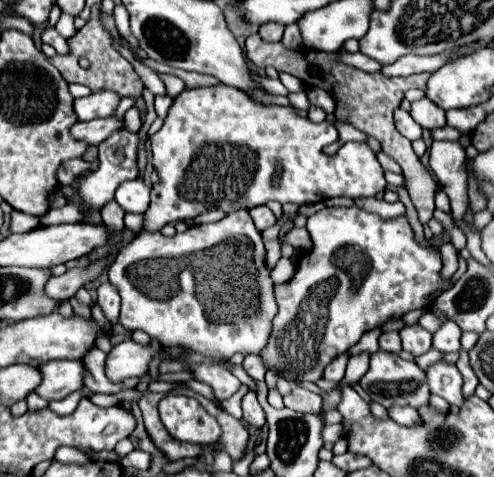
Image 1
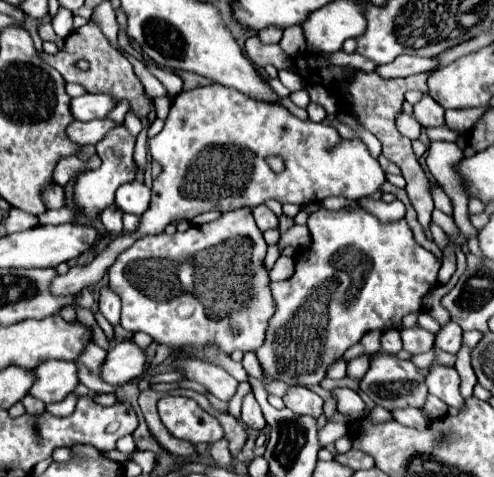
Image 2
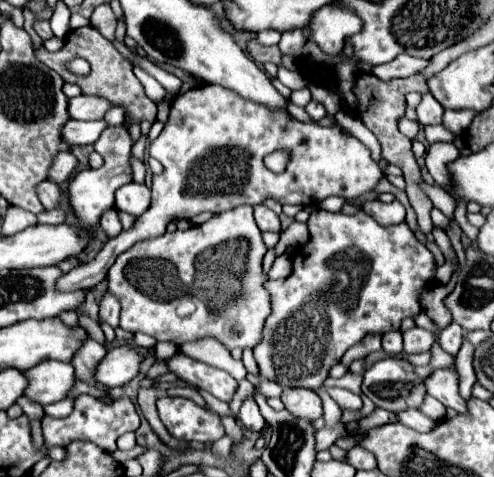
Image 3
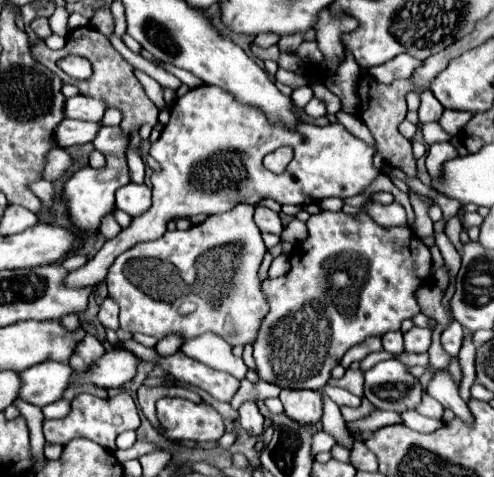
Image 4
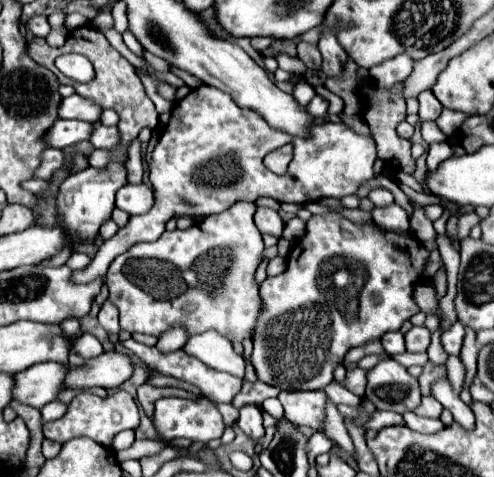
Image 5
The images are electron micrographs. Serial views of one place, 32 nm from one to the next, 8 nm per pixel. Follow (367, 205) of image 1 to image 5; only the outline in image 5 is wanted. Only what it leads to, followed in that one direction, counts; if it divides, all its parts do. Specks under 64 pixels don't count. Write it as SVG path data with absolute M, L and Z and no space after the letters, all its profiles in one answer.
M392 204L392 206L386 206L386 208L374 208L372 218L374 218L374 224L378 228L390 230L390 232L406 232L406 230L410 230L408 214L398 204Z

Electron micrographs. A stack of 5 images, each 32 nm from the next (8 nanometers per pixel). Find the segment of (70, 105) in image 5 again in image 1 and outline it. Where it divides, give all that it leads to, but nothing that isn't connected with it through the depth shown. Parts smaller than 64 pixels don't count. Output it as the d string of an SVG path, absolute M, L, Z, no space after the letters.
M102 90L84 98L74 100L74 112L78 120L94 120L94 118L106 118L110 116L118 106L120 96L110 90Z

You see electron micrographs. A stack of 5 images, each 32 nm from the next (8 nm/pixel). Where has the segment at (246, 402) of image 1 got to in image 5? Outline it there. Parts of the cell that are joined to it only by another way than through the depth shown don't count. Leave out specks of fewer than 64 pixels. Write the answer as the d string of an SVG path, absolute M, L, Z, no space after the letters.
M242 406L240 408L240 418L236 422L240 426L240 430L252 438L252 440L260 440L264 436L264 426L262 426L262 412L256 406Z

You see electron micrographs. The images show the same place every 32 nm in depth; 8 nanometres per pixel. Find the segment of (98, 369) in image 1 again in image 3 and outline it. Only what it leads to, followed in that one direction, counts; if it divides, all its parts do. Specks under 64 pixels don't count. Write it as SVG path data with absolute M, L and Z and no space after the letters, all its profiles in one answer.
M86 338L84 344L82 344L82 348L80 348L80 350L74 354L74 358L72 358L72 366L74 366L74 370L76 370L76 378L82 380L82 382L86 382L86 384L104 388L104 386L96 384L96 382L92 380L94 368L96 368L96 364L104 358L104 354L106 354L106 348L104 348L102 344L98 344L94 338Z

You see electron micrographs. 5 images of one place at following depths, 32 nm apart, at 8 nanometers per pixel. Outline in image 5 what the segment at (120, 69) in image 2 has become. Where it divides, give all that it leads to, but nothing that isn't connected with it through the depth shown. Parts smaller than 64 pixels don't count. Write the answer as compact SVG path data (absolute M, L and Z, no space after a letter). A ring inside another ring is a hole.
M82 26L82 28L76 28L76 34L68 34L66 38L66 44L60 46L60 48L52 48L48 46L48 42L44 38L34 38L26 44L26 52L32 60L36 60L40 66L52 70L56 74L56 78L60 80L60 84L70 84L76 94L80 94L82 98L86 100L92 100L94 104L100 104L100 108L112 108L118 116L120 116L120 122L118 122L118 130L120 130L120 144L108 152L104 150L94 150L90 154L90 166L92 168L106 168L112 160L120 160L120 164L124 164L128 160L128 146L132 144L132 140L138 136L138 132L142 128L156 128L158 126L158 114L154 110L154 104L152 100L146 96L144 92L144 86L140 82L140 78L136 76L136 70L134 66L124 58L120 56L120 52L116 52L108 40L104 38L102 32L96 32L96 28L90 28L90 26ZM66 52L76 52L76 54L82 54L86 56L94 70L96 70L96 76L92 82L88 84L80 84L80 82L74 82L70 78L66 78L56 66L54 66L54 58L60 56L60 54L66 54Z

